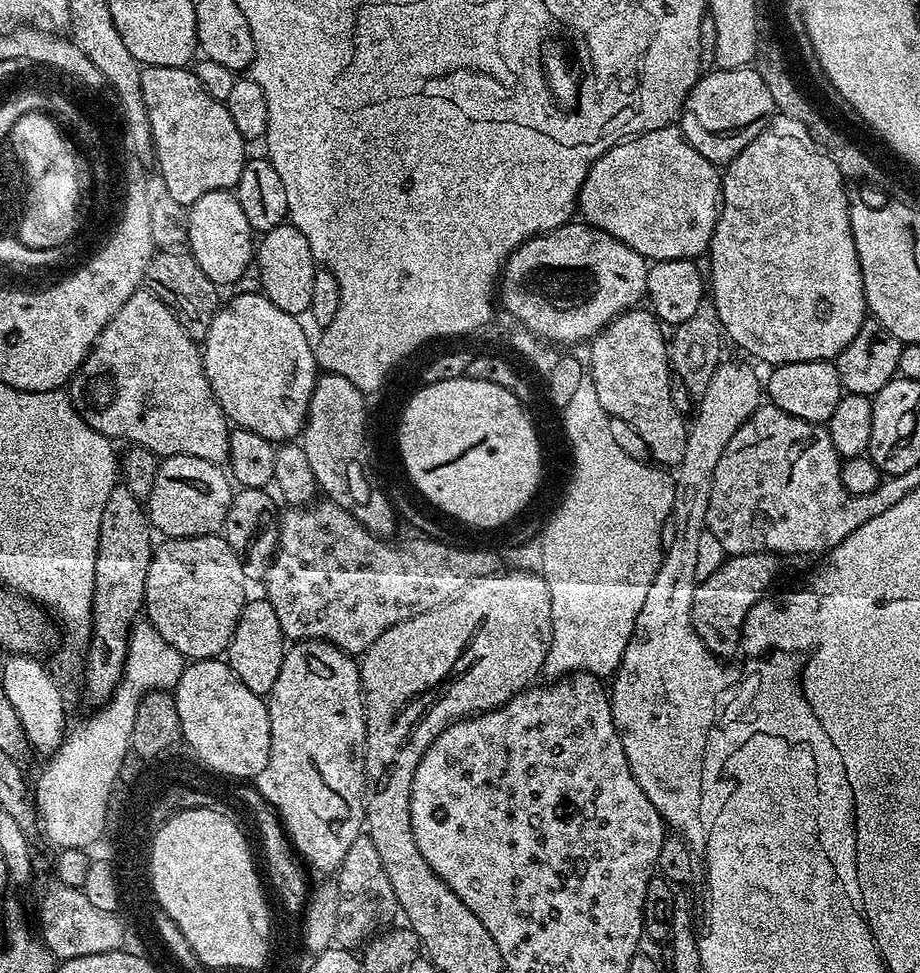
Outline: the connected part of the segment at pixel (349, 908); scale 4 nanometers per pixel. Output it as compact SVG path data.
M367 834L354 838L350 850L346 850L346 858L342 858L335 877L340 891L338 920L335 943L339 947L356 950L369 938L375 937L385 926L398 916L394 886L390 886L390 878L386 878L386 870L382 866L382 857L374 842Z

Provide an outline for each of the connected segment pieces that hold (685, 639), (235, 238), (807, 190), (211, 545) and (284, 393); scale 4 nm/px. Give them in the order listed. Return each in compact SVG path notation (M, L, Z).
M728 362L721 363L716 369L714 378L710 378L710 386L706 386L706 394L699 397L700 409L688 424L686 450L682 454L682 462L674 470L674 506L670 517L674 522L674 546L664 549L658 574L654 574L654 582L650 582L650 590L646 593L646 602L642 602L642 610L638 610L638 618L622 654L622 662L616 667L610 680L612 717L618 730L618 738L622 742L622 750L626 750L626 762L630 762L630 770L638 786L642 786L642 794L646 794L646 798L663 818L665 825L692 850L703 849L706 839L706 825L698 820L696 815L704 732L707 731L708 721L712 716L713 696L723 684L732 680L733 667L707 648L702 638L698 638L692 625L692 603L698 583L694 566L698 555L698 542L706 531L704 519L710 506L714 466L718 466L718 458L722 458L726 442L734 438L738 426L742 426L742 422L751 418L761 403L761 377L759 380L755 370L747 368L744 364Z
M231 191L202 194L188 208L187 247L202 266L202 274L217 286L230 286L254 264L254 230Z
M779 114L773 115L770 123L734 157L722 172L722 203L720 216L716 220L716 229L712 235L710 257L712 256L712 280L710 276L710 304L716 307L715 319L718 321L723 335L728 336L744 352L765 360L768 366L802 362L803 360L831 360L844 349L858 334L858 330L866 319L864 302L864 279L862 266L858 258L858 250L854 246L852 233L852 213L850 211L850 195L844 189L846 179L839 172L838 166L824 152L823 148L814 142L812 135L802 124L792 118Z
M220 534L165 539L162 544L161 548L159 545L153 551L150 570L146 570L143 611L146 613L147 623L152 624L154 630L158 630L158 634L162 634L162 638L166 638L166 642L170 642L170 646L174 646L174 650L178 650L189 661L223 657L246 603L246 577L238 554L230 550Z
M260 292L232 296L229 301L216 309L214 322L210 322L208 335L202 341L204 369L214 398L235 427L254 430L254 434L262 434L262 438L273 442L295 441L303 433L310 398L318 379L313 345L310 340L308 344L301 321L286 314L286 310L278 310L278 306Z

